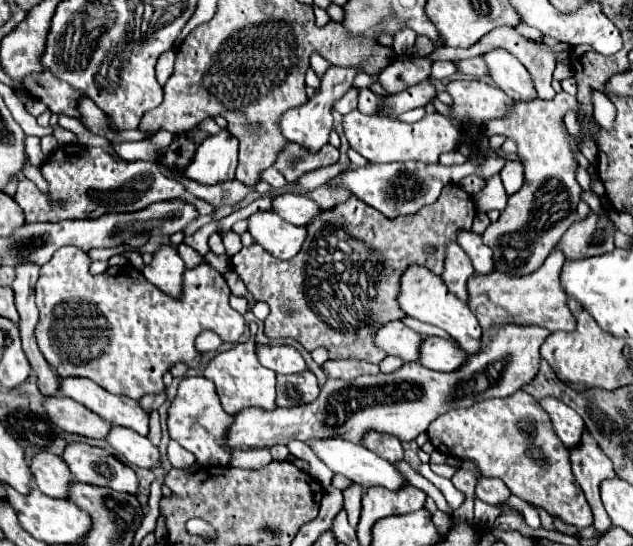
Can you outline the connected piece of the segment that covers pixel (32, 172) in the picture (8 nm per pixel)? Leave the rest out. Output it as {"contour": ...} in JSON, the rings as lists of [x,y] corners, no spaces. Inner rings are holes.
{"contour":[[[26,158],[26,164],[24,164],[24,176],[28,178],[28,180],[32,180],[40,190],[46,190],[46,180],[42,180],[42,174],[40,174],[40,168],[36,168],[36,166],[32,166],[30,164],[30,160]]]}

